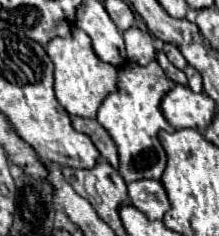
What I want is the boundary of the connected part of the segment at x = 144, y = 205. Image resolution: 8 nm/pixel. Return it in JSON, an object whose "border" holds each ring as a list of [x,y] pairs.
{"border":[[[140,179],[128,183],[130,203],[142,211],[148,219],[162,219],[170,209],[170,201],[166,199],[166,189],[156,179]]]}

